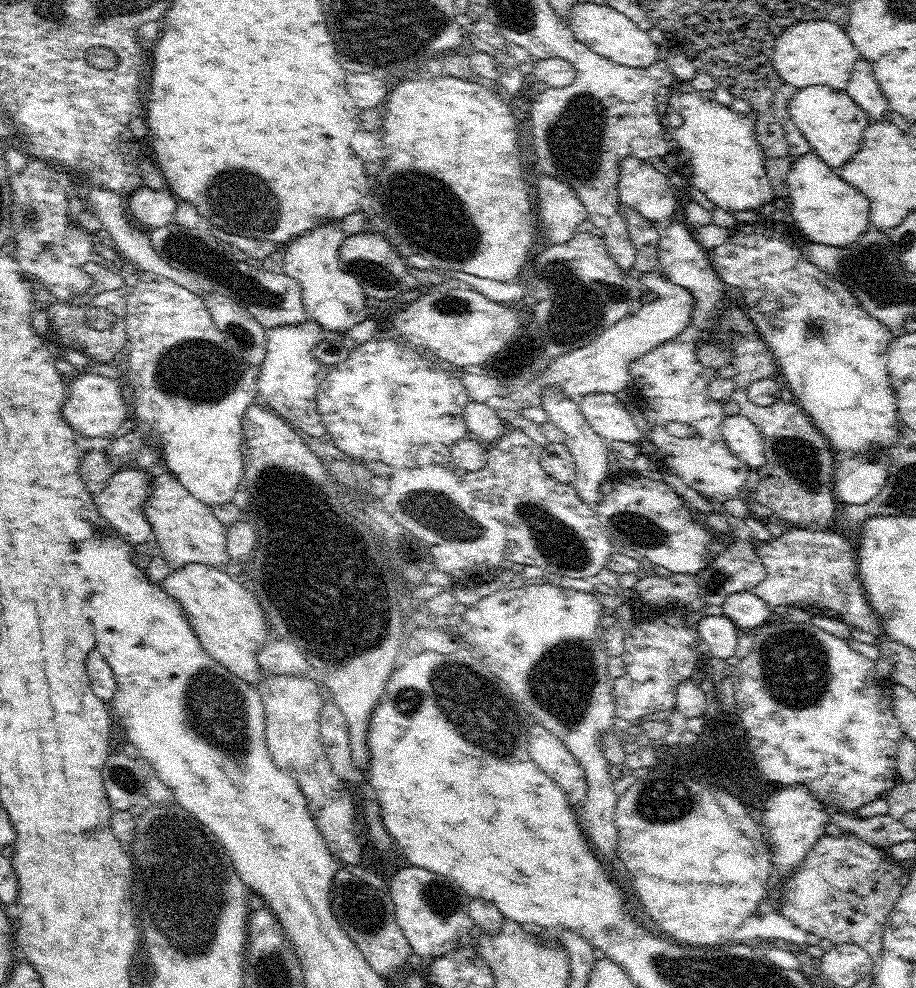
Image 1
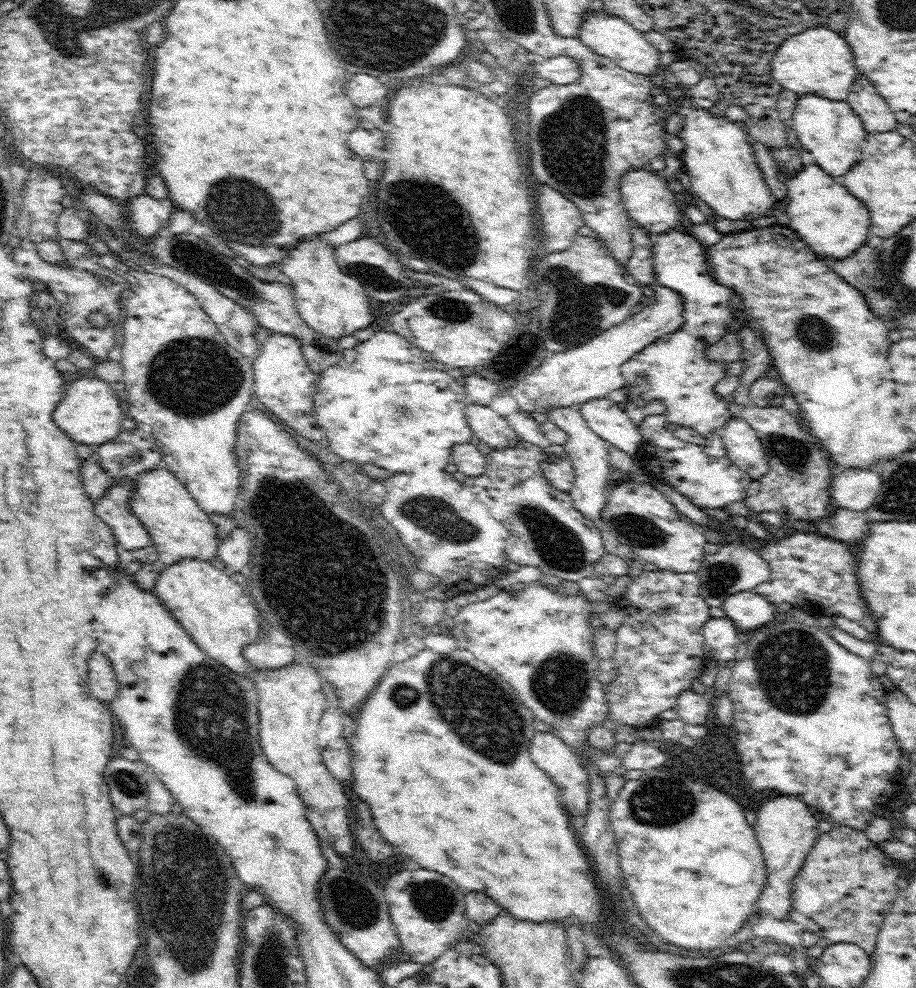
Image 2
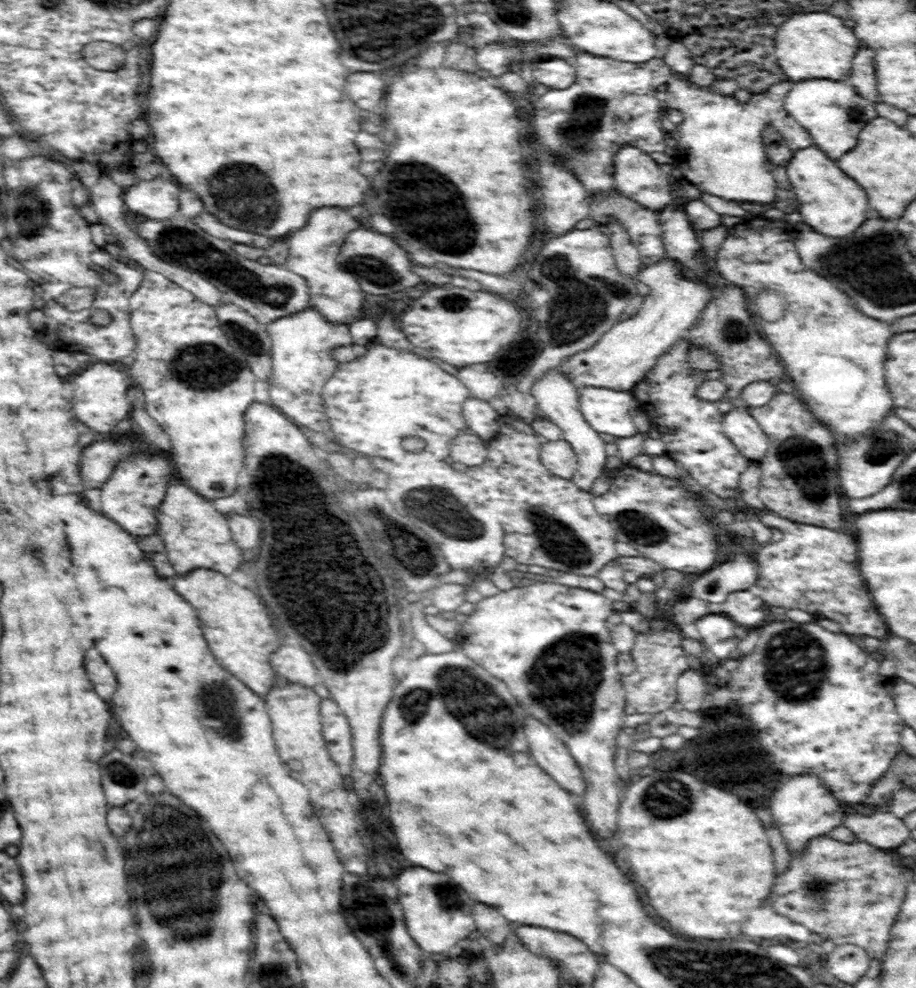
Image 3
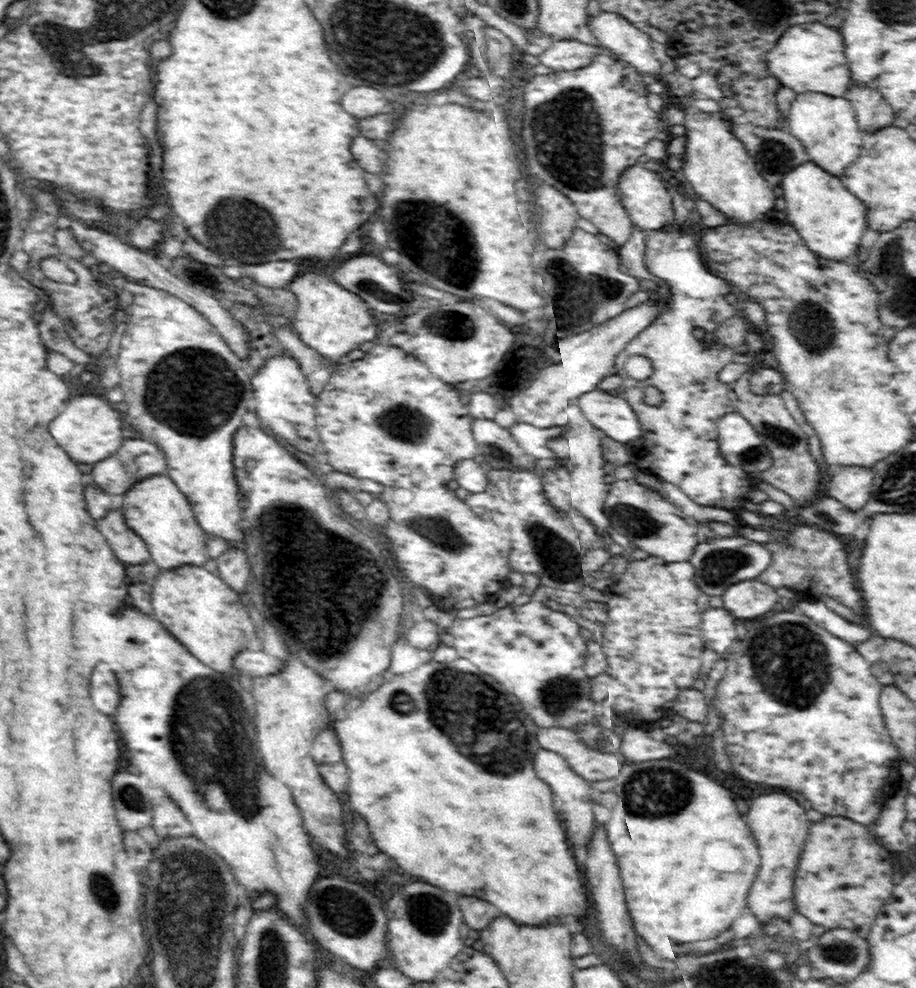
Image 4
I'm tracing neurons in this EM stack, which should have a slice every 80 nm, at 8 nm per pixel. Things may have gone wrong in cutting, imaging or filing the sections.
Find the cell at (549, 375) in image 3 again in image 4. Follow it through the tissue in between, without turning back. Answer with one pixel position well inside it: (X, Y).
(588, 491)

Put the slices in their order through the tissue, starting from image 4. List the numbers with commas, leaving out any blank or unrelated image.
4, 2, 1, 3

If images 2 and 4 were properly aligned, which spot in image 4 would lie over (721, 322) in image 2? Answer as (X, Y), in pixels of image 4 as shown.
(719, 311)

